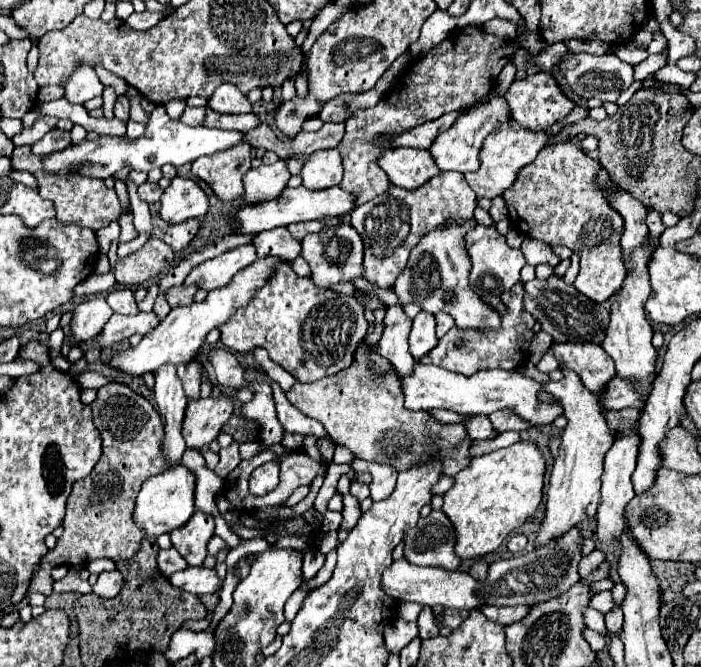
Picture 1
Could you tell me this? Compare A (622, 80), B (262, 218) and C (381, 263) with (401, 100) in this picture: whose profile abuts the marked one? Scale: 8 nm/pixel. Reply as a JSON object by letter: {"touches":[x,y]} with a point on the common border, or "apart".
{"A":{"touches":[561,56]},"B":{"touches":[349,191]},"C":{"touches":[374,197]}}

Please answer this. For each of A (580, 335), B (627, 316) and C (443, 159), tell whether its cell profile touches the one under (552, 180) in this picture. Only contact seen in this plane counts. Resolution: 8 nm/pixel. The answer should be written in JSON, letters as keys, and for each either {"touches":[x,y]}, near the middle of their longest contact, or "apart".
{"A":{"touches":[586,295]},"B":{"touches":[623,281]},"C":"apart"}

